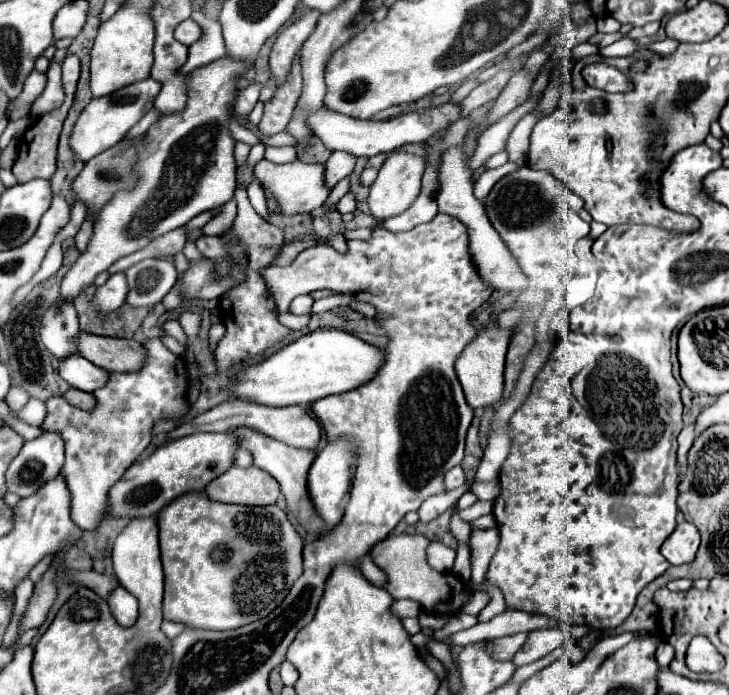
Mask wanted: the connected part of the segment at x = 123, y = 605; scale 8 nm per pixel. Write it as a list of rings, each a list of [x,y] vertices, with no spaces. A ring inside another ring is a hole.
[[[117,586],[113,594],[107,598],[107,604],[111,608],[111,614],[121,626],[133,626],[139,612],[137,612],[137,598],[129,594],[123,586]]]

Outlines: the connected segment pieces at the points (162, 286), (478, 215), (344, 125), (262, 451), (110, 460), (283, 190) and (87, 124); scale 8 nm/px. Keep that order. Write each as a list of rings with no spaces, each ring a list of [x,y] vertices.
[[[153,258],[131,266],[125,274],[129,282],[127,304],[131,306],[159,304],[177,280],[177,272],[171,262],[153,260]]]
[[[451,146],[445,150],[443,154],[443,164],[441,164],[441,190],[437,194],[437,204],[439,204],[439,212],[449,214],[459,218],[467,228],[469,228],[469,242],[471,242],[471,256],[473,262],[477,264],[477,270],[481,274],[481,278],[493,286],[495,290],[505,290],[505,292],[521,292],[527,288],[527,278],[521,272],[521,268],[517,266],[513,254],[509,252],[509,248],[505,246],[505,242],[501,240],[501,236],[497,234],[497,230],[491,226],[483,202],[479,202],[473,196],[473,180],[471,180],[471,170],[467,168],[467,158],[463,156],[461,146]]]
[[[445,102],[441,106],[419,108],[415,112],[405,112],[405,114],[399,114],[399,116],[391,118],[391,120],[371,122],[371,120],[349,118],[349,116],[331,112],[327,108],[321,108],[319,112],[307,116],[307,124],[313,130],[313,134],[317,138],[321,138],[323,144],[329,150],[343,150],[343,152],[349,152],[353,156],[375,156],[375,154],[381,154],[381,152],[393,152],[393,150],[397,150],[405,144],[427,142],[431,136],[435,136],[437,132],[445,130],[455,120],[459,120],[459,110],[461,110],[459,104]]]
[[[235,428],[231,430],[231,434],[235,434],[239,438],[239,446],[241,448],[247,448],[253,456],[253,464],[265,472],[269,472],[279,484],[281,484],[281,492],[283,496],[287,498],[287,506],[291,510],[291,514],[297,518],[297,522],[307,530],[307,532],[313,532],[313,534],[319,534],[321,528],[323,528],[323,522],[321,518],[317,516],[311,500],[309,500],[309,494],[307,494],[307,472],[311,468],[311,462],[315,458],[315,452],[309,452],[309,450],[297,450],[297,448],[291,448],[291,446],[285,446],[283,442],[275,442],[273,438],[257,432],[257,430],[249,430],[249,428]]]
[[[161,340],[143,342],[147,348],[147,362],[139,372],[133,374],[109,374],[105,388],[97,390],[97,406],[91,412],[71,406],[63,396],[53,396],[45,402],[47,416],[41,424],[45,432],[59,432],[65,442],[65,466],[61,476],[67,482],[71,492],[71,520],[83,530],[95,530],[107,508],[109,488],[123,476],[123,472],[139,458],[139,454],[151,442],[151,426],[157,418],[177,418],[189,410],[187,404],[187,380],[185,380],[185,362],[169,352]]]
[[[259,160],[253,166],[255,178],[263,186],[263,190],[269,190],[273,198],[277,198],[277,214],[307,214],[315,208],[319,208],[325,198],[329,196],[329,190],[325,188],[323,182],[323,172],[325,168],[321,164],[305,164],[301,160],[289,162],[289,164],[273,164],[269,160]]]
[[[145,78],[131,86],[123,86],[121,90],[107,94],[105,98],[93,98],[85,106],[85,110],[79,114],[79,120],[75,122],[73,132],[69,136],[69,148],[73,150],[73,154],[77,154],[77,158],[87,162],[93,156],[115,146],[129,132],[129,128],[135,126],[141,120],[141,116],[153,106],[159,90],[161,90],[161,84],[157,80]]]

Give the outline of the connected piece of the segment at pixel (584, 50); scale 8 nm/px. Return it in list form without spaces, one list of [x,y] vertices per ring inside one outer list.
[[[583,43],[580,44],[572,49],[572,56],[573,59],[580,60],[581,58],[592,55],[592,54],[598,54],[599,48],[595,45],[589,44],[589,43]]]

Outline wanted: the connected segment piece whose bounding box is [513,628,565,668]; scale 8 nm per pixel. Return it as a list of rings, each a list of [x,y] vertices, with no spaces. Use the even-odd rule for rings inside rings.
[[[547,628],[547,630],[529,632],[527,642],[513,658],[513,664],[519,668],[519,666],[531,664],[531,662],[547,656],[549,652],[557,650],[563,644],[563,638],[565,638],[565,634],[561,628]]]

